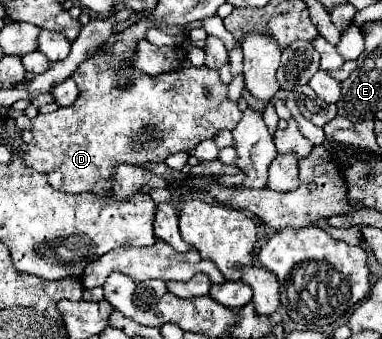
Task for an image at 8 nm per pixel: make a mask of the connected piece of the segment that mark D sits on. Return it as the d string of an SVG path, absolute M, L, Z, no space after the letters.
M100 51L92 55L90 61L84 61L72 75L80 89L78 99L68 107L60 107L54 113L46 113L32 119L34 141L26 145L24 161L32 169L46 173L54 189L66 193L90 191L96 195L106 195L110 193L110 177L114 173L114 165L120 163L142 165L148 161L160 163L178 151L192 153L198 147L198 143L216 137L216 133L224 129L232 131L240 121L242 113L238 105L228 99L228 85L220 81L216 69L210 69L206 65L194 67L190 59L184 59L182 65L174 71L160 73L156 77L134 73L132 79L124 83L124 87L118 87L116 75L126 69L134 71L132 67L122 65L112 53Z

